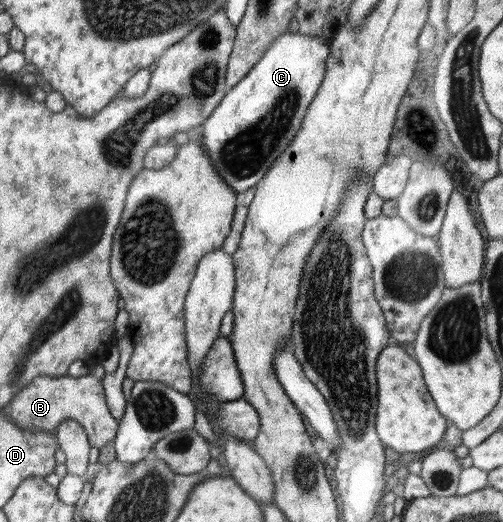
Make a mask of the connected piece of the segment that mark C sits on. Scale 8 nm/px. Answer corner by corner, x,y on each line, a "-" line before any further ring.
282,33
202,123
202,145
234,193
256,186
291,143
325,77
329,52
330,43
324,37

